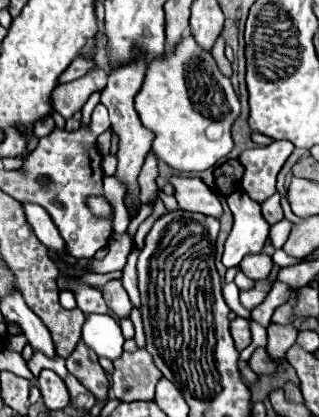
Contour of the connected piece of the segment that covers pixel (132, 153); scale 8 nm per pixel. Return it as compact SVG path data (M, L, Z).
M135 62L135 66L117 66L111 74L109 74L109 84L107 88L101 92L101 104L109 110L109 118L111 118L111 128L113 132L117 134L119 138L119 146L117 146L117 160L119 160L119 166L117 166L117 178L127 184L127 196L131 196L133 200L139 202L139 184L137 184L137 176L139 176L139 170L147 158L147 154L151 152L151 138L155 138L151 134L151 130L147 130L135 108L133 108L133 100L135 100L135 94L141 90L141 84L143 84L143 78L145 78L145 68L147 64L145 62Z

